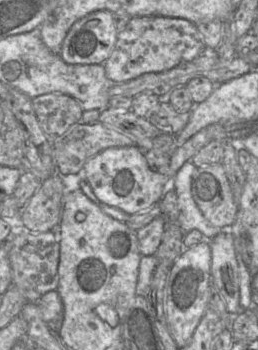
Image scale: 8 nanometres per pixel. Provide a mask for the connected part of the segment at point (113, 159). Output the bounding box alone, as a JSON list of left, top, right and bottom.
[83,126,213,215]

